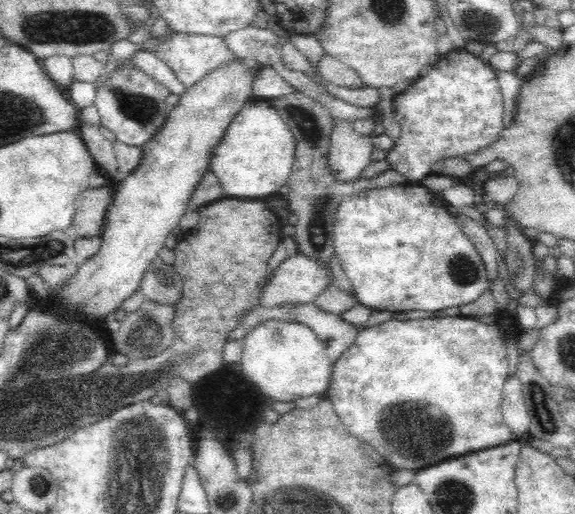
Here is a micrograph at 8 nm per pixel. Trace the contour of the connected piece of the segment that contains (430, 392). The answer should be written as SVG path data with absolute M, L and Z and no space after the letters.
M460 315L437 319L391 319L375 327L361 327L353 343L333 364L332 379L324 399L333 404L345 429L369 444L391 467L416 471L513 439L500 410L508 374L507 350L497 322L486 325Z

